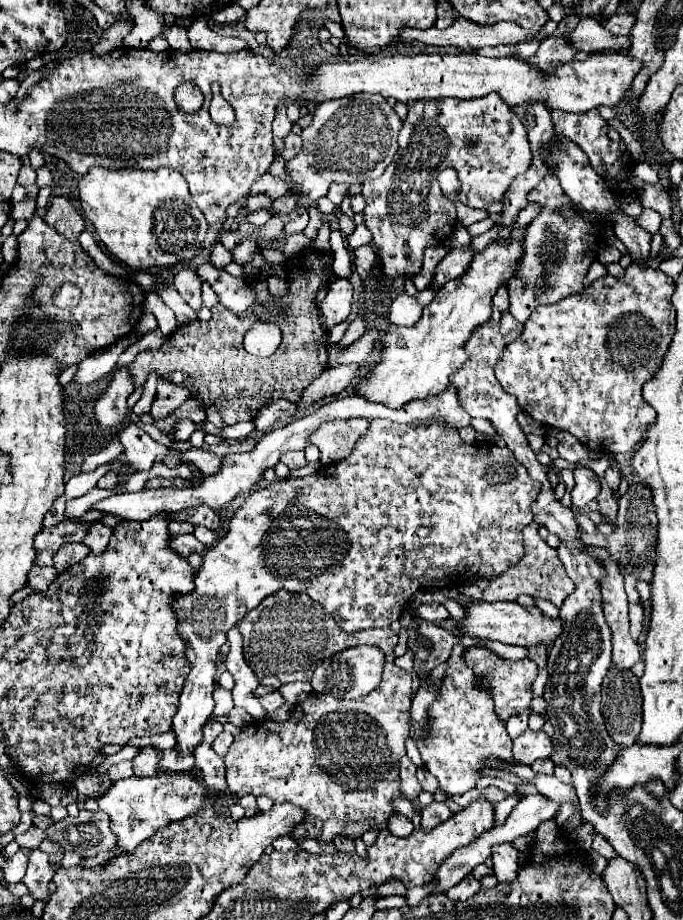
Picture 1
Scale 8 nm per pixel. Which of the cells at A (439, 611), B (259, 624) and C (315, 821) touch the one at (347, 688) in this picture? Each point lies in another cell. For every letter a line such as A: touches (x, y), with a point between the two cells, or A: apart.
A: apart
B: touches (343, 650)
C: touches (354, 698)

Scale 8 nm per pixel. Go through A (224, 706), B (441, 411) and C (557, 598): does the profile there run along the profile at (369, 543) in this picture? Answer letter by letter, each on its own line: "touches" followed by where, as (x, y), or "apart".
A: touches (213, 699)
B: touches (423, 422)
C: touches (521, 557)

